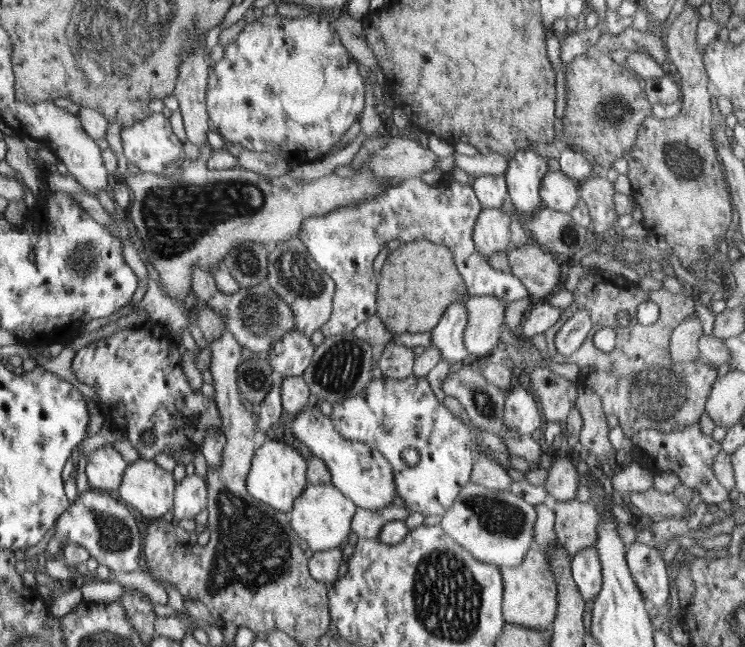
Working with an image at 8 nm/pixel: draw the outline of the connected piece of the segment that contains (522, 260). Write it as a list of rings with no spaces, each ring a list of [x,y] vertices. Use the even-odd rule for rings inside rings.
[[[528,242],[524,246],[513,246],[507,251],[507,260],[511,274],[524,284],[530,297],[543,299],[560,283],[561,266],[556,262],[556,258],[551,252],[540,248],[538,245]]]

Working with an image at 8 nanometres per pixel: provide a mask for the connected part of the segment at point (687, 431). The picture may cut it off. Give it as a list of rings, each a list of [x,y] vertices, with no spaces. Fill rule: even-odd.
[[[699,422],[674,429],[669,433],[658,429],[642,429],[631,437],[633,448],[638,448],[644,454],[648,452],[648,456],[652,458],[650,464],[654,468],[666,468],[669,473],[676,474],[686,486],[698,490],[706,504],[716,505],[729,499],[729,490],[717,481],[713,473],[713,462],[715,456],[722,450],[721,443],[714,441],[711,435],[705,435]]]

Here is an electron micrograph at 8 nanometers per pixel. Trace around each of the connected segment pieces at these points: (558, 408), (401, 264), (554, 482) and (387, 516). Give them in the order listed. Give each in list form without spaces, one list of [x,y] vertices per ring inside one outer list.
[[[548,367],[528,369],[532,390],[538,395],[542,405],[542,414],[548,422],[560,422],[562,435],[568,436],[567,416],[577,399],[578,382],[567,380],[554,374]]]
[[[421,240],[404,243],[391,252],[380,272],[378,282],[378,316],[396,337],[432,331],[450,306],[466,300],[468,288],[458,271],[454,252],[440,243]]]
[[[552,454],[547,467],[549,473],[544,482],[547,493],[562,502],[576,499],[580,475],[570,461],[570,455]]]
[[[404,506],[384,510],[366,510],[358,507],[353,520],[353,531],[359,539],[378,540],[381,526],[392,520],[405,520],[411,512]]]

